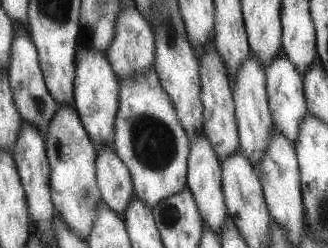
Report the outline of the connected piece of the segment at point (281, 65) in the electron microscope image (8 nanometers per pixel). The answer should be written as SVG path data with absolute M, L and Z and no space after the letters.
M280 51L264 68L264 82L273 129L294 144L297 124L307 113L302 74Z

